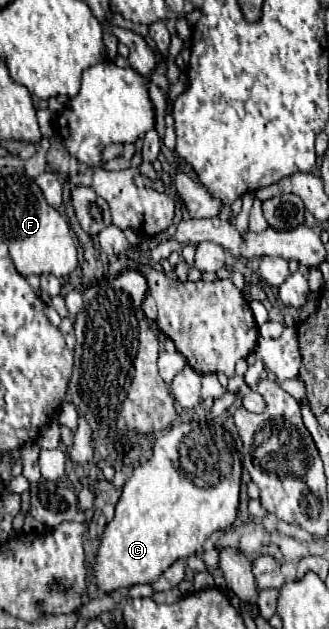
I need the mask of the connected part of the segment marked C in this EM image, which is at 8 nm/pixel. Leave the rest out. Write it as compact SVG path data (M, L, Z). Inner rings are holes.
M179 423L153 443L153 453L147 461L139 463L123 485L121 499L115 507L115 517L107 523L99 555L95 561L95 583L101 591L111 593L119 587L137 583L153 583L177 559L185 559L199 551L203 543L215 533L229 529L239 511L241 491L241 459L233 435L217 423ZM179 449L185 449L185 463Z

